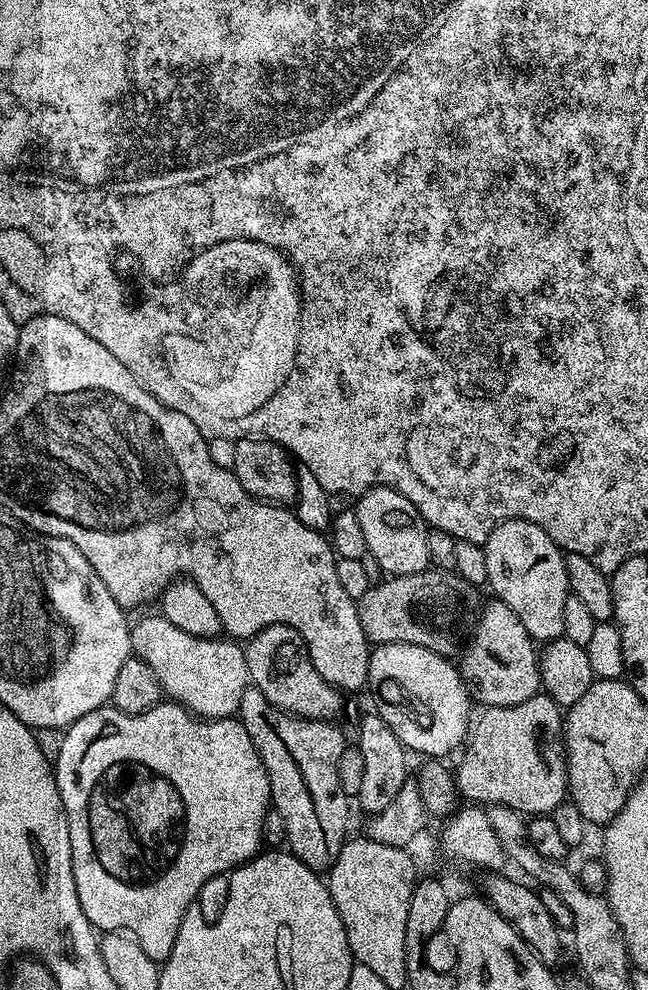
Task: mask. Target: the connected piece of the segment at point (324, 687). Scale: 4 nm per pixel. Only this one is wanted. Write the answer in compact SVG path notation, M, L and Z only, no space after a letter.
M288 624L263 628L247 641L244 657L249 681L262 690L262 694L266 694L266 698L280 711L302 716L306 720L323 720L329 715L327 712L339 710L341 693L327 684L318 670L314 670L312 655L308 652L302 634L298 634L298 630Z

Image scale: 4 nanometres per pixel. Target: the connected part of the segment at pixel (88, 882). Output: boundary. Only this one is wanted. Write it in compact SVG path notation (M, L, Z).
M161 702L142 714L126 714L119 712L115 706L105 706L68 725L64 732L62 754L58 754L54 761L54 771L66 814L66 826L70 830L74 886L78 890L78 902L82 902L82 914L86 914L92 927L101 933L127 934L154 961L163 962L170 958L170 950L174 950L174 938L178 938L186 910L197 903L196 895L207 886L208 880L231 873L232 869L252 860L261 851L264 819L270 810L272 790L266 766L262 764L258 750L254 750L254 742L250 742L246 726L239 719L221 718L205 722L194 718L187 708L175 702Z

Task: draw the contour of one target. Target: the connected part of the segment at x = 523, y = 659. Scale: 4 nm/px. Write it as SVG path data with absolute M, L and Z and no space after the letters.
M495 598L489 601L483 605L482 615L463 649L464 661L459 661L458 667L465 685L470 686L475 699L477 696L484 708L514 706L541 691L538 648L510 606Z

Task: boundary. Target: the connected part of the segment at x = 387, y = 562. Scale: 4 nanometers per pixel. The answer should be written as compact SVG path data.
M373 486L363 492L355 501L354 511L362 538L366 538L367 555L372 556L371 563L388 576L409 576L415 572L427 572L429 527L418 514L414 502L407 500L398 490Z

